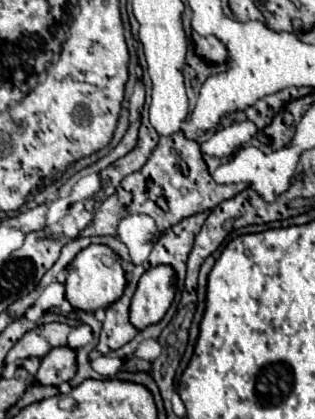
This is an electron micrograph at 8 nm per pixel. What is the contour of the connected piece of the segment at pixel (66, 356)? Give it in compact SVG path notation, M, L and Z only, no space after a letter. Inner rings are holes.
M55 347L41 359L41 367L35 375L35 381L41 385L61 385L69 381L77 371L75 349L71 347Z

